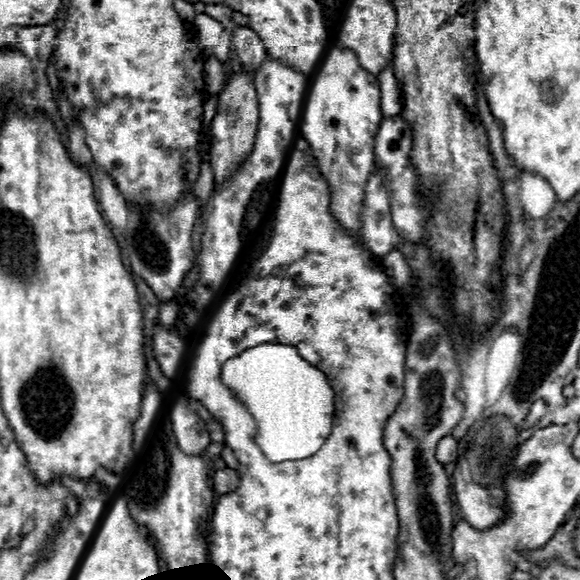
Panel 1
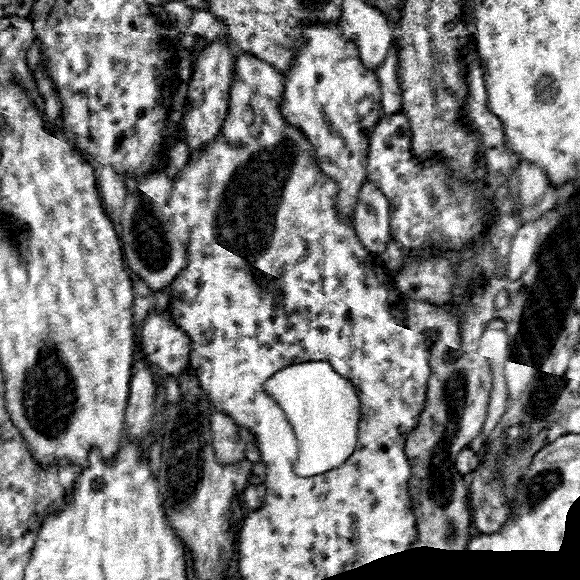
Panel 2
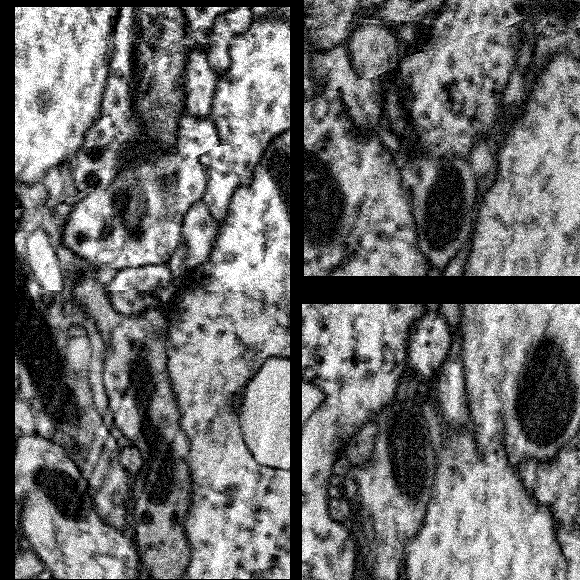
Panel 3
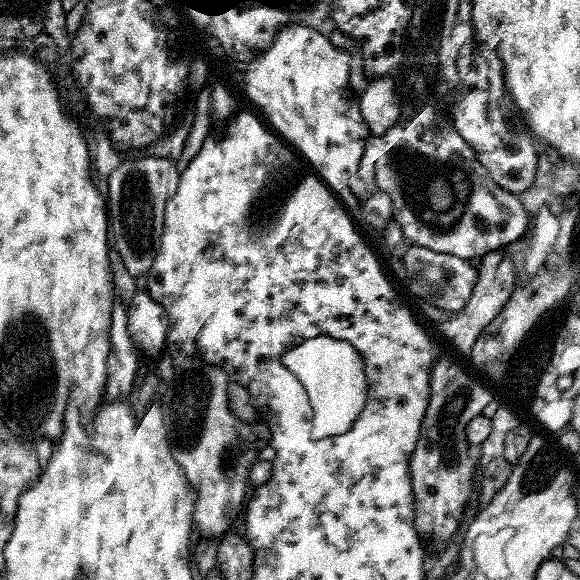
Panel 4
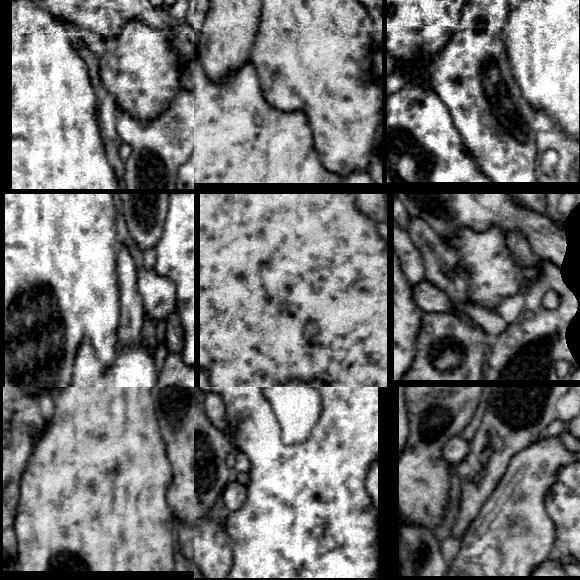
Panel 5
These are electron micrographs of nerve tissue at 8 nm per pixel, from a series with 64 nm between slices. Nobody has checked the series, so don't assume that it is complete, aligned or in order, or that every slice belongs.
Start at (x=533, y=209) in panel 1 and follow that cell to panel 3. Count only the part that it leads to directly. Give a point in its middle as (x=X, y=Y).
(x=53, y=180)

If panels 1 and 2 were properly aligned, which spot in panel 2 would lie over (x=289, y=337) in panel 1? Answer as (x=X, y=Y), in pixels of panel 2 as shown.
(x=323, y=352)

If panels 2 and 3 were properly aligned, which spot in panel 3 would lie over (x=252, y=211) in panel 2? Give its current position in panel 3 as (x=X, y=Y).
(x=315, y=207)

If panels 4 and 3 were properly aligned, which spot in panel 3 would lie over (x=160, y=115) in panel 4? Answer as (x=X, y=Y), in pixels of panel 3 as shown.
(x=424, y=104)

